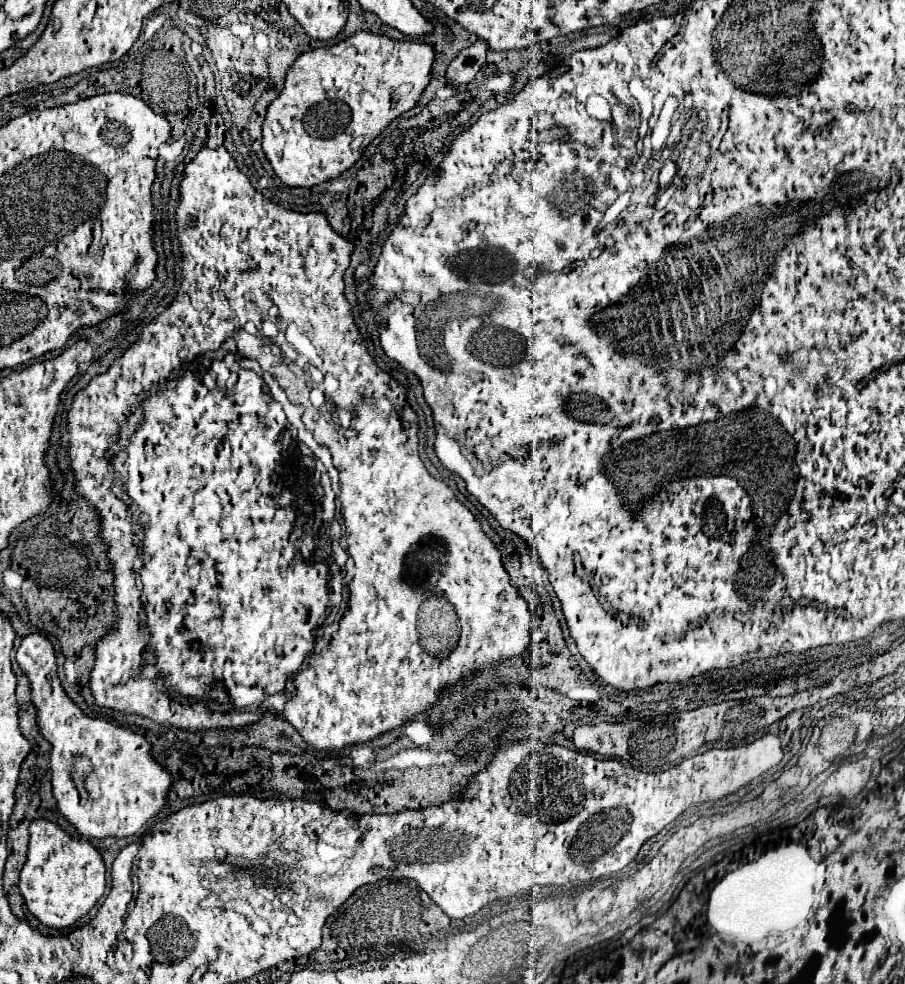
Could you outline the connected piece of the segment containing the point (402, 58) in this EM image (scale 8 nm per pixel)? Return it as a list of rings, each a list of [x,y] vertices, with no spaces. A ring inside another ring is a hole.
[[[356,32],[330,46],[296,58],[286,74],[284,88],[272,100],[262,124],[262,150],[284,186],[316,186],[348,170],[362,150],[400,114],[408,112],[430,82],[434,50],[420,42],[396,42],[372,32]]]

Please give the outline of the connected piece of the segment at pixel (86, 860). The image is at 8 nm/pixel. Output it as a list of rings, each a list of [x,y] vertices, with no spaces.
[[[48,820],[30,822],[28,860],[20,874],[20,894],[28,910],[50,928],[66,928],[86,916],[104,894],[106,866],[98,850],[84,838],[70,838],[62,828]]]

